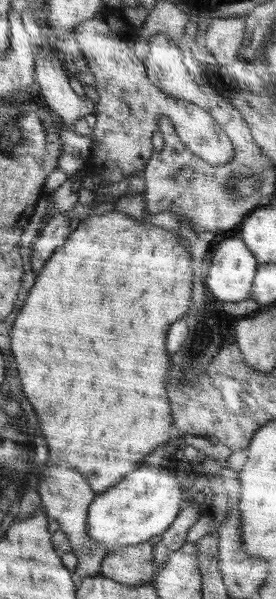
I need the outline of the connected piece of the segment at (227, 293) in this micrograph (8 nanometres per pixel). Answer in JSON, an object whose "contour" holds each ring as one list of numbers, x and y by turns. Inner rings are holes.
{"contour":[[227,238,211,258,207,288,215,298,225,302,245,300,257,270,257,259,241,238]]}

